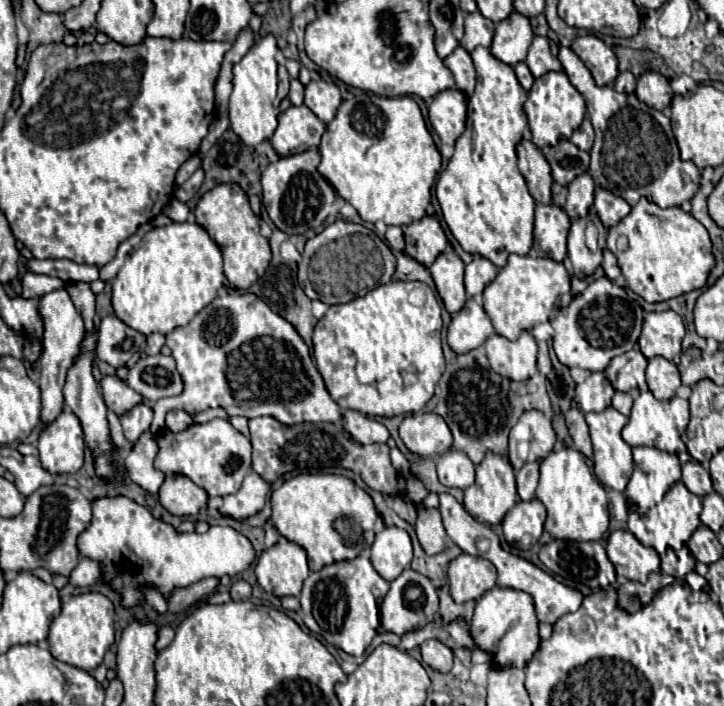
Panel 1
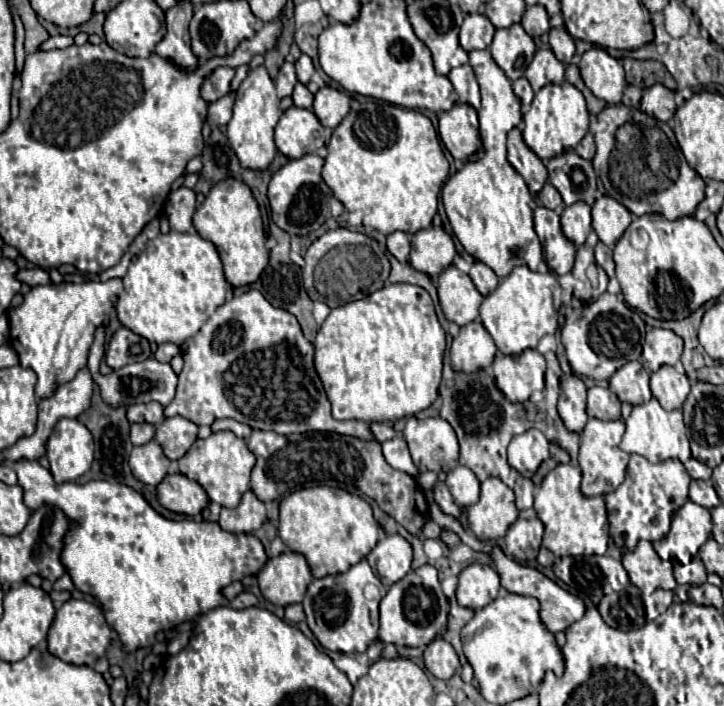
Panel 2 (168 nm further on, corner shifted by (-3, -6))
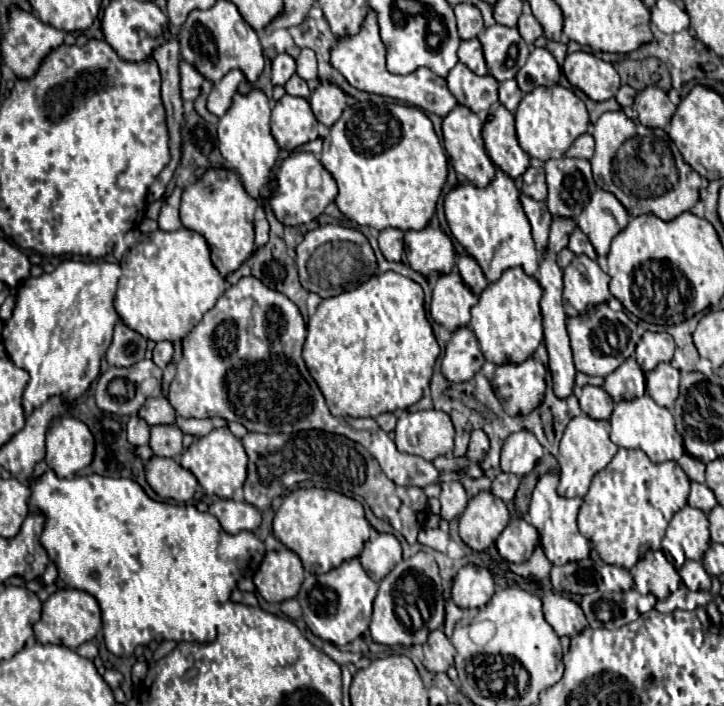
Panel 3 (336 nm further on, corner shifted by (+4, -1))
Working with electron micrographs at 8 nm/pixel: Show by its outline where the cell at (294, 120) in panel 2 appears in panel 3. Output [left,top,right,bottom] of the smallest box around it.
[271,94,317,150]

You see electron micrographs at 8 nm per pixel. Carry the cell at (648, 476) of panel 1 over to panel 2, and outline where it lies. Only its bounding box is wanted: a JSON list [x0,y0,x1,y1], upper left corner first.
[606,455,692,549]

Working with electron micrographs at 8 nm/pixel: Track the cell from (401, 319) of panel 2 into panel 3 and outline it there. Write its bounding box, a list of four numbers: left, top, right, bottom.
[303,272,439,418]

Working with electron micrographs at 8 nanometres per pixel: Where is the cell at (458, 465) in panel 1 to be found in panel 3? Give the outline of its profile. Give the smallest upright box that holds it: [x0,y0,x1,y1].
[441,482,467,522]

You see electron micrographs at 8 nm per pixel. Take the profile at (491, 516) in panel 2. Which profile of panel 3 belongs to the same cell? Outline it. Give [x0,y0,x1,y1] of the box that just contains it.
[459,490,509,552]

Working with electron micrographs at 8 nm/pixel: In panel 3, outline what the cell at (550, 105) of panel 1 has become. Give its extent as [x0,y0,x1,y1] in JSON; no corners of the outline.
[515,86,589,162]

